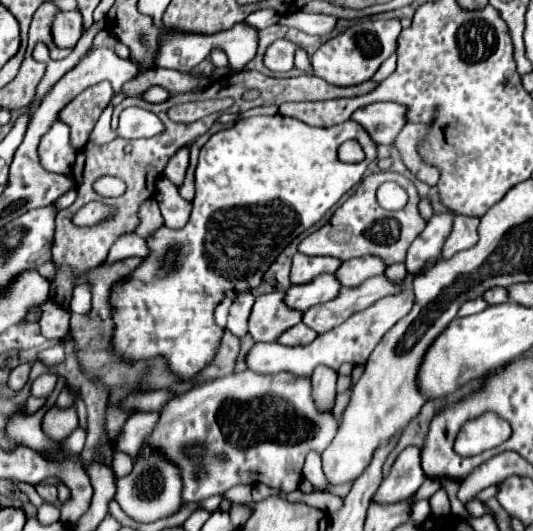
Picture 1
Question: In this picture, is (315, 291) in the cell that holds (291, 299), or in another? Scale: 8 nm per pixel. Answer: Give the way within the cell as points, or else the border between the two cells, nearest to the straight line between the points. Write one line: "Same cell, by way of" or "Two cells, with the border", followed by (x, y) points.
Same cell, by way of (294, 295)

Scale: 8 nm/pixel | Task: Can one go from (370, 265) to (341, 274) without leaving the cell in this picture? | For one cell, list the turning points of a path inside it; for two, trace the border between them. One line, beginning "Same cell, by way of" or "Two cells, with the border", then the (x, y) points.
Same cell, by way of (356, 269)

